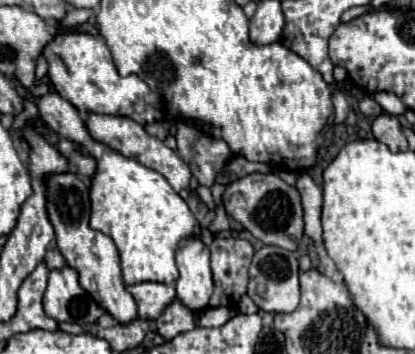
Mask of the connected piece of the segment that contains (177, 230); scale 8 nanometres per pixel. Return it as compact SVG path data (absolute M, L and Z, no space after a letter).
M52 92L42 98L36 98L36 106L40 118L64 138L78 142L90 156L98 160L98 170L92 176L90 200L92 200L92 216L90 226L112 236L120 260L122 260L122 276L126 284L138 282L162 282L174 284L178 280L176 268L176 252L178 244L186 238L194 236L196 218L190 212L188 204L180 198L178 192L166 182L162 174L142 166L140 162L126 158L106 144L100 144L90 138L82 116L78 110L66 102L60 94Z

